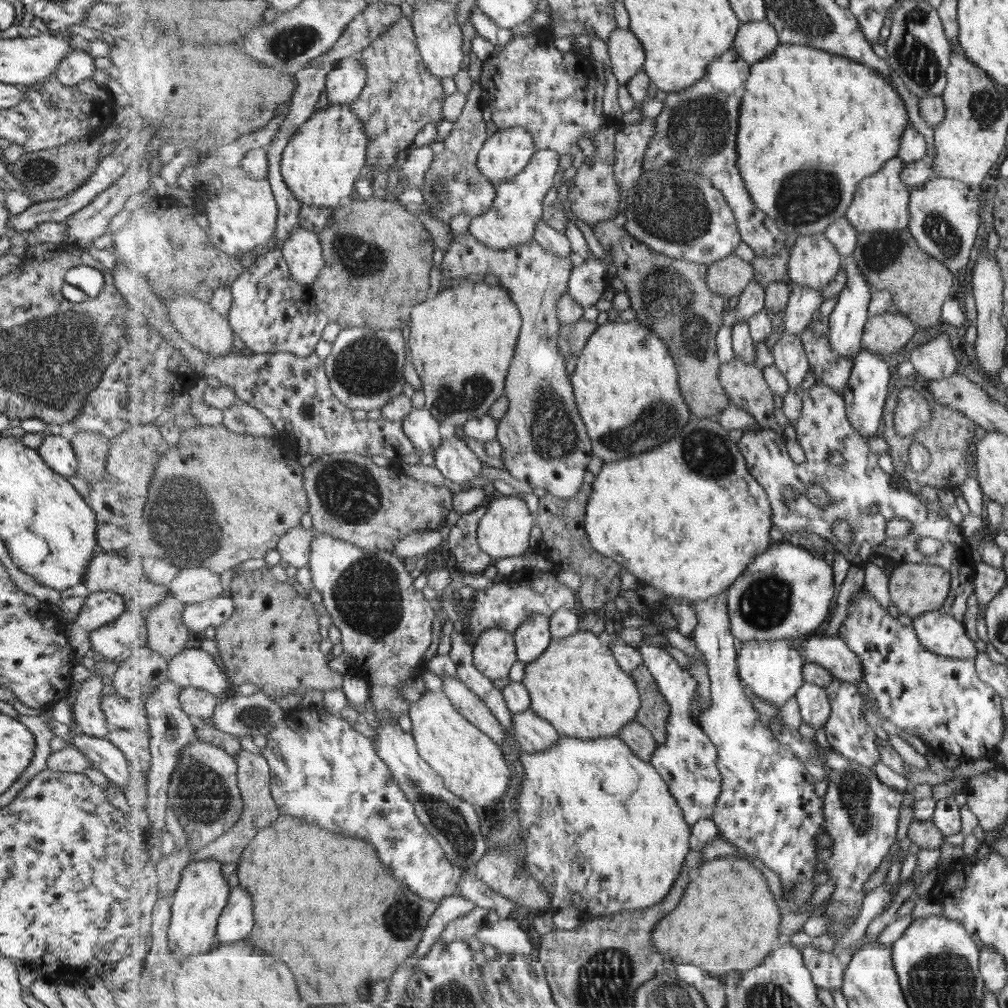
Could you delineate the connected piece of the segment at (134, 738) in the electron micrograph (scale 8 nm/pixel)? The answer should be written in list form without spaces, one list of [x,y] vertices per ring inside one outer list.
[[[108,729],[104,736],[113,746],[116,746],[125,757],[127,763],[152,762],[150,749],[150,732],[128,731],[125,729]]]

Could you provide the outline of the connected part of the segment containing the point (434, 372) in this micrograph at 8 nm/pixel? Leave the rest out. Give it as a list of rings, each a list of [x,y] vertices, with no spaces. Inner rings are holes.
[[[467,284],[440,290],[437,298],[415,305],[407,349],[409,359],[422,381],[425,408],[440,422],[448,421],[458,429],[468,420],[489,415],[495,401],[506,392],[506,380],[516,355],[523,321],[522,312],[509,292],[485,284]]]

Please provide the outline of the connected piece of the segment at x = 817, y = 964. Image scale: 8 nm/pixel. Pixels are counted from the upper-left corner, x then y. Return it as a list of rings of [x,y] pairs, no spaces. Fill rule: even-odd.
[[[809,944],[802,950],[802,953],[804,963],[810,969],[813,981],[818,988],[841,991],[846,969],[846,960],[842,955],[817,950]]]

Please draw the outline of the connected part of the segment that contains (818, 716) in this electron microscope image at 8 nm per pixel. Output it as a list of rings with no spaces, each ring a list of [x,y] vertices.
[[[806,682],[796,694],[804,722],[815,730],[823,729],[832,713],[826,687]]]

